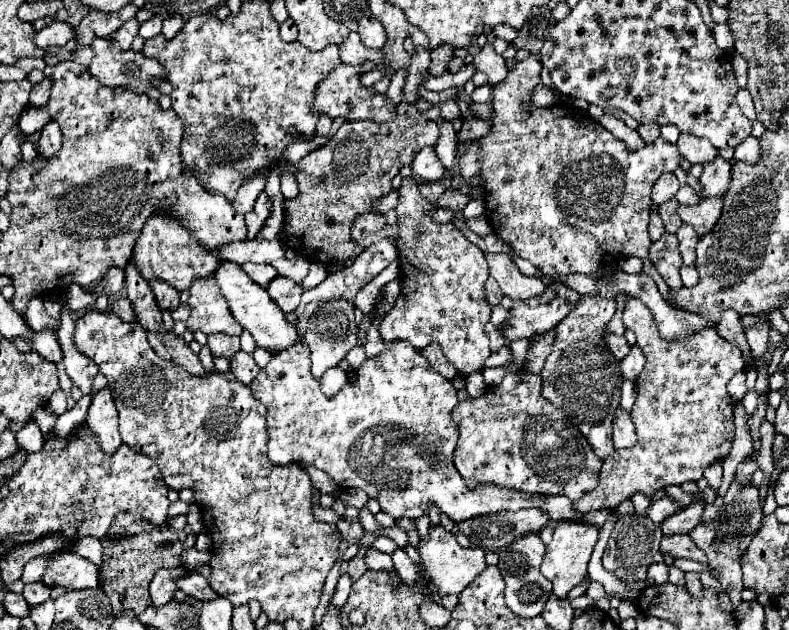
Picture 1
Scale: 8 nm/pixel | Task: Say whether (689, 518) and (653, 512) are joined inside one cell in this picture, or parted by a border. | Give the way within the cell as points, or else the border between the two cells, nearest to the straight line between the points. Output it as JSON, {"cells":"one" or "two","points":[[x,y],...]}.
{"cells":"two","points":[[661,525],[661,522],[664,522],[670,516],[685,510],[686,507]]}

